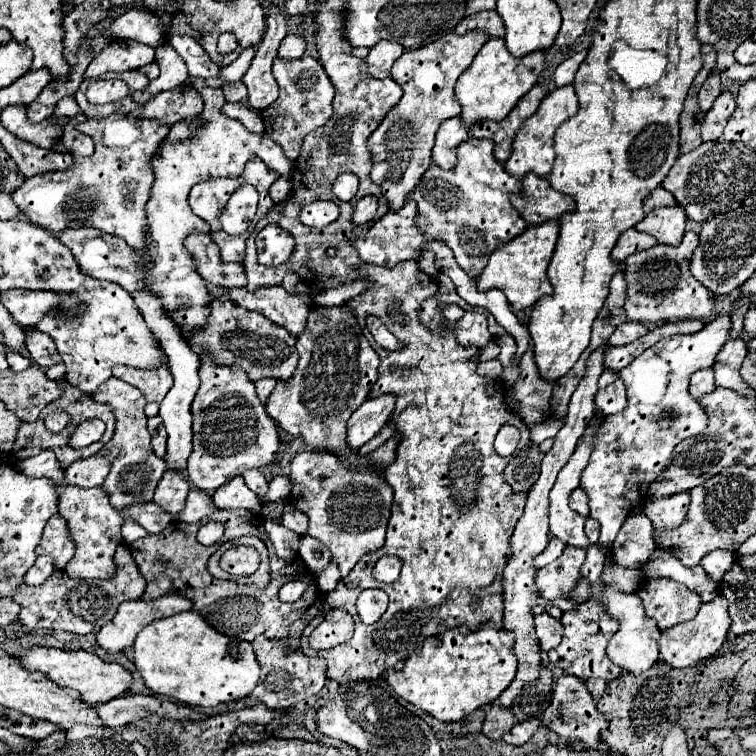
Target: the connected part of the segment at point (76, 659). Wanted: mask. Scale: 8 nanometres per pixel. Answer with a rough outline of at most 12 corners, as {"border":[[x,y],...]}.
{"border":[[33,646],[23,668],[77,690],[87,704],[131,688],[123,666],[97,654]]}

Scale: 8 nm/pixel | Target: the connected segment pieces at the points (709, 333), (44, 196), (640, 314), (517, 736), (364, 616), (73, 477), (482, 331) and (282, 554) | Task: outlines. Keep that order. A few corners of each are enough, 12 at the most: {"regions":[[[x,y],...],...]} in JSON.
{"regions":[[[731,306],[615,370],[627,408],[597,432],[581,488],[607,548],[675,446],[707,428],[689,378]],[[113,114],[95,154],[27,178],[13,202],[49,232],[117,234],[149,268],[151,156],[169,126]],[[699,234],[625,260],[627,320],[709,318],[689,262]],[[539,720],[515,724],[503,740],[523,746],[539,728]],[[366,589],[356,608],[364,624],[375,624],[387,610],[387,594]],[[111,452],[73,462],[67,484],[101,486],[109,474]],[[475,310],[453,326],[461,346],[483,348],[491,334]],[[265,518],[275,554],[293,560],[299,552],[301,536]]]}

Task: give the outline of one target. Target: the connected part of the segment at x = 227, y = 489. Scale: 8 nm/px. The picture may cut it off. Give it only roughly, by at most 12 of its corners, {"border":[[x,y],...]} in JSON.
{"border":[[241,476],[219,486],[211,498],[223,510],[261,510],[257,494]]}

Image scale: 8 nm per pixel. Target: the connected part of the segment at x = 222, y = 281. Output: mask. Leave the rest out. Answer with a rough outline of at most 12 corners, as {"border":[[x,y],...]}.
{"border":[[191,232],[185,248],[213,286],[247,284],[243,264],[223,264],[209,234]]}

